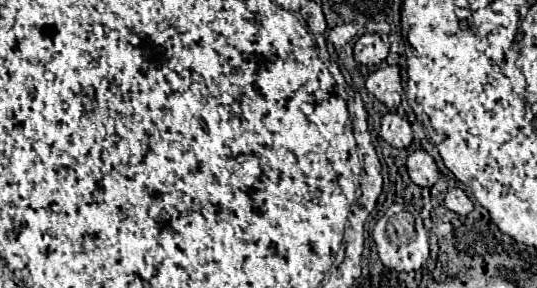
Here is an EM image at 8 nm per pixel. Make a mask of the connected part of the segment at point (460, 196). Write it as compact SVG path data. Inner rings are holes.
M453 188L447 192L445 196L445 206L461 216L467 216L473 210L473 202L469 200L469 196L461 190L461 188Z

